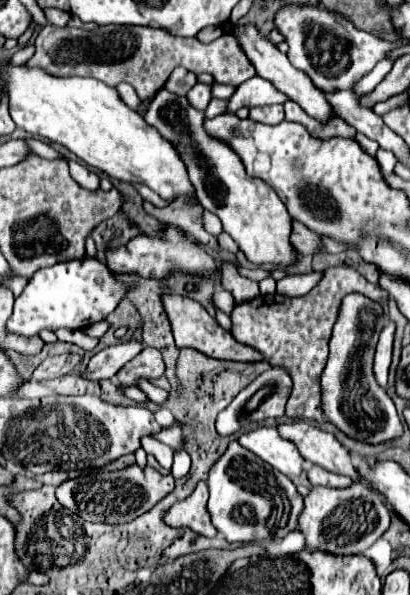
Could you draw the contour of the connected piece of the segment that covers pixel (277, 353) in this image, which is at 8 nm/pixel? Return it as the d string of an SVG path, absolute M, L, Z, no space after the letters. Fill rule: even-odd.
M328 268L324 270L322 280L306 294L306 296L256 296L250 302L238 304L230 312L232 330L230 334L246 346L256 348L264 354L264 358L274 366L284 366L292 380L294 388L290 394L290 400L286 404L286 416L288 418L300 418L302 420L314 420L324 422L322 412L322 394L320 394L320 376L324 372L326 360L328 360L328 340L332 334L332 326L338 316L340 302L346 294L366 294L370 300L376 300L378 304L388 304L390 296L382 292L376 284L370 284L366 278L362 278L352 268Z

